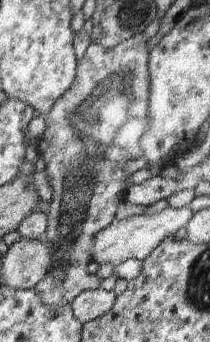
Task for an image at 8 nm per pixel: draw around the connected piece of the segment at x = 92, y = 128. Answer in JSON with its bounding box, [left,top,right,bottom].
[34,33,151,307]

